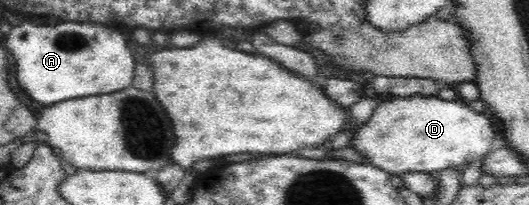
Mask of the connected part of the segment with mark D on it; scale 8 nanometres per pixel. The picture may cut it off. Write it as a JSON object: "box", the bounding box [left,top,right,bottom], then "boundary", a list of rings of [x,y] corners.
{"box":[351,96,500,176],"boundary":[[[407,96],[395,97],[389,101],[380,100],[381,106],[374,110],[367,124],[356,129],[356,135],[352,138],[351,147],[358,150],[368,158],[371,165],[400,176],[407,171],[436,172],[468,164],[477,160],[483,160],[493,150],[493,140],[500,136],[495,130],[495,124],[491,116],[476,112],[466,106],[461,100],[444,100],[436,96]]]}

